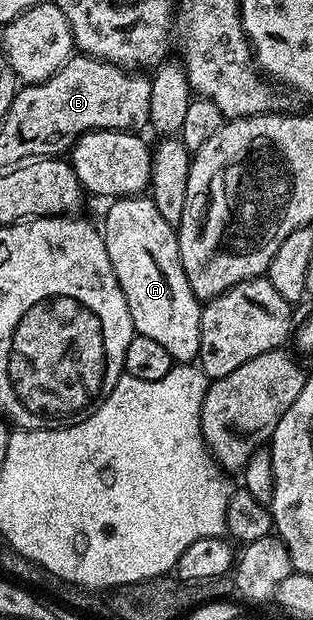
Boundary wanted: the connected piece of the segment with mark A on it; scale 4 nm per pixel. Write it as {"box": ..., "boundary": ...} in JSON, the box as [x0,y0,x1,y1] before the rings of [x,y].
{"box":[100,196,203,364],"boundary":[[[131,196],[128,198],[116,198],[109,203],[110,206],[106,210],[106,219],[100,222],[100,231],[104,244],[108,248],[108,260],[112,262],[112,268],[116,272],[116,280],[120,284],[120,288],[126,297],[128,304],[128,312],[134,321],[134,329],[139,334],[143,334],[151,344],[164,348],[164,352],[170,359],[178,364],[190,364],[197,359],[198,349],[200,348],[200,324],[202,323],[202,308],[203,303],[192,292],[192,288],[188,284],[188,276],[184,276],[184,268],[180,260],[180,248],[178,247],[178,232],[177,229],[168,220],[164,220],[164,216],[160,216],[160,211],[157,210],[156,204],[149,196]]]}

